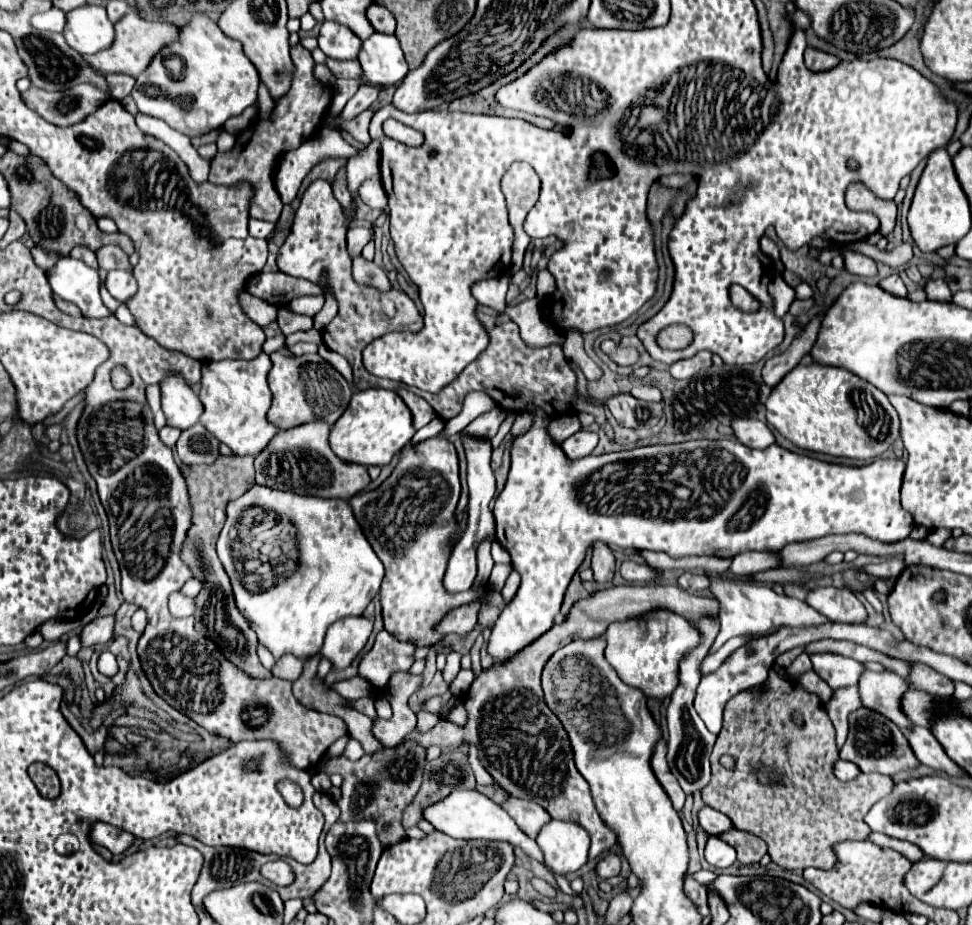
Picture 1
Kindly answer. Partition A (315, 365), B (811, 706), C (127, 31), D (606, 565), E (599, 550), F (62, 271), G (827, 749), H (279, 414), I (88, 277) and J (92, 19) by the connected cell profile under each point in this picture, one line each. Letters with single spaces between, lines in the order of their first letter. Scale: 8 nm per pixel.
A H
B G
C
D E
F I
J

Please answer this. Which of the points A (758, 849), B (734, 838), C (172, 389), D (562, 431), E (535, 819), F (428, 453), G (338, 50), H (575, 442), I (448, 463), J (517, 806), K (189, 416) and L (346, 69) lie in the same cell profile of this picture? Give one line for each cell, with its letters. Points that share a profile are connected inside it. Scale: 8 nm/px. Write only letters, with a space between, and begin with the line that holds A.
A B
C K
D
E J
F I
G
H
L

